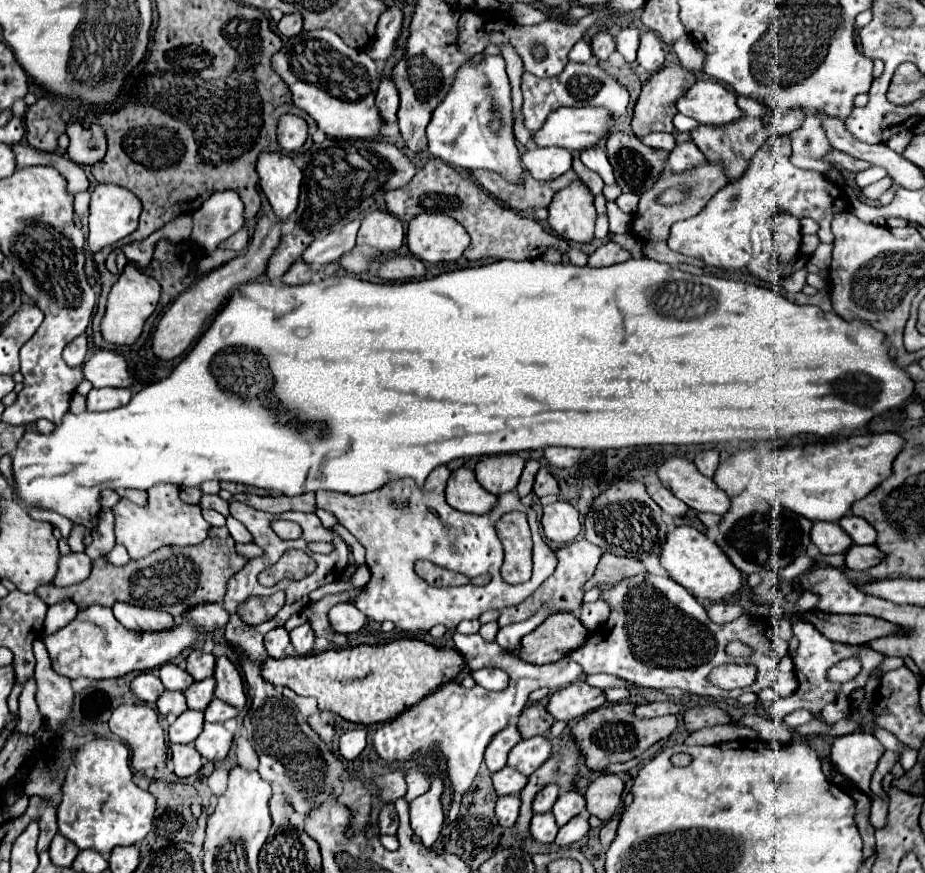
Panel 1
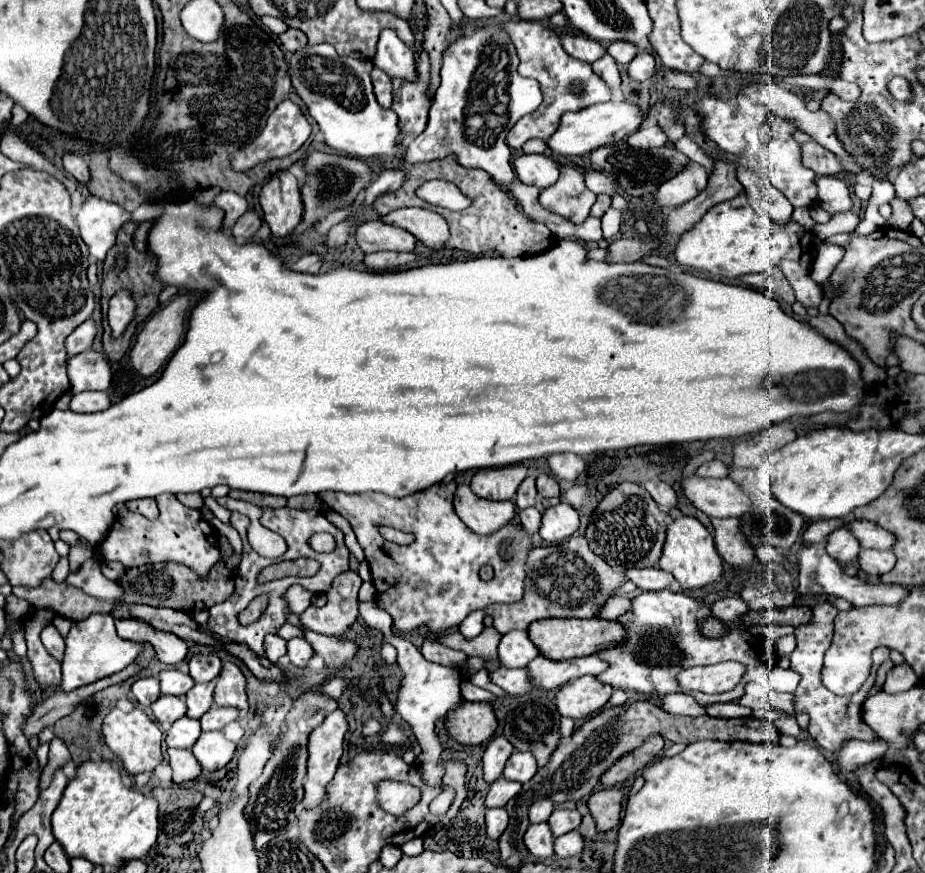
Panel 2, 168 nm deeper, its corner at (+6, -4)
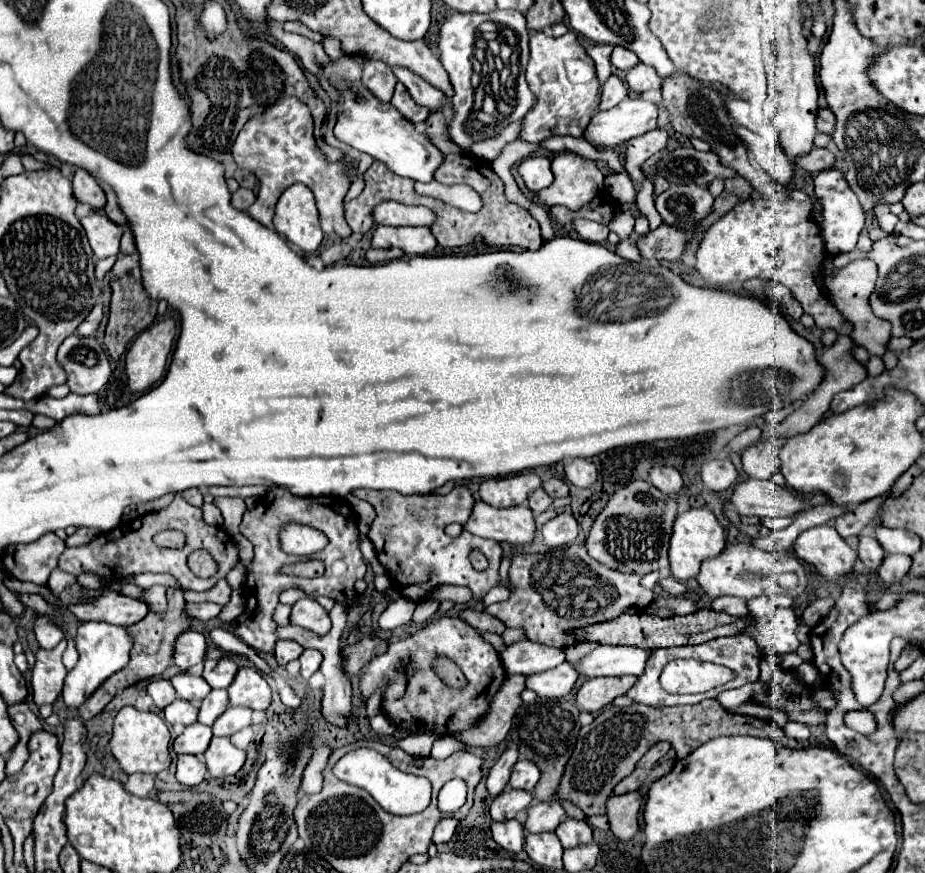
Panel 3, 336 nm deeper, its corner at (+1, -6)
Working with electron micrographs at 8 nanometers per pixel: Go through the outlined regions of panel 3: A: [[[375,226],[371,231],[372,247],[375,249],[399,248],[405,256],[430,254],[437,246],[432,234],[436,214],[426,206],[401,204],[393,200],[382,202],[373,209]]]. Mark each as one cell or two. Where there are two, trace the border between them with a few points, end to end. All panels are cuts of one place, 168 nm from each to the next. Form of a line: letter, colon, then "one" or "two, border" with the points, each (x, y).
A: two, border (375, 225), (425, 225), (430, 228)

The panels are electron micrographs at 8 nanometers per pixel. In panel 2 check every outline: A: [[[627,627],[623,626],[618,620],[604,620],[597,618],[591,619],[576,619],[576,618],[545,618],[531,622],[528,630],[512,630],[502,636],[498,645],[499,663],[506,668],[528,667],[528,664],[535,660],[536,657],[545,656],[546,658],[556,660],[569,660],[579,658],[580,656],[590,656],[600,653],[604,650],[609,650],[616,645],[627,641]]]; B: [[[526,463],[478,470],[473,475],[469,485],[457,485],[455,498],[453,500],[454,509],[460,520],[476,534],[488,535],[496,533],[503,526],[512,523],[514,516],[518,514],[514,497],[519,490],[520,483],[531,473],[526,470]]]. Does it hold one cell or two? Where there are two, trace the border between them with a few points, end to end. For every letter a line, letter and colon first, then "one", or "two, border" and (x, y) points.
A: two, border (527, 631), (528, 636), (541, 654)
B: two, border (470, 485), (471, 490), (479, 497), (489, 500), (513, 500)

